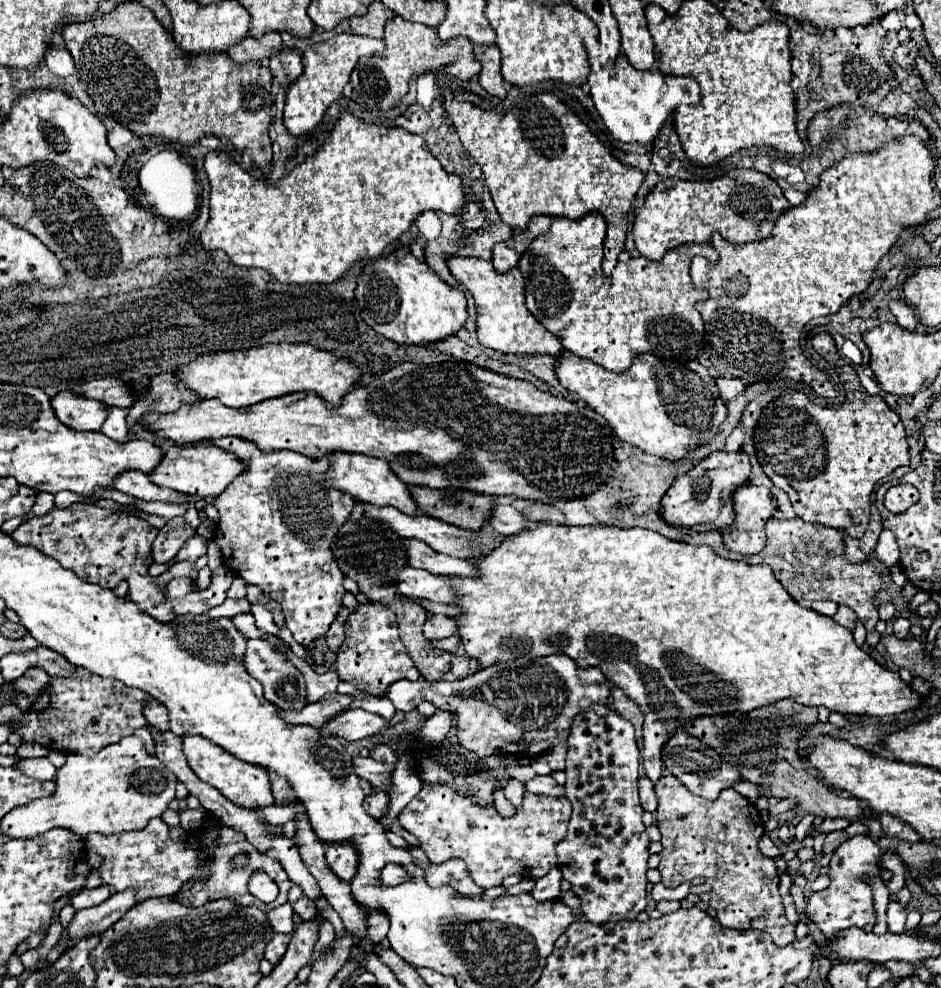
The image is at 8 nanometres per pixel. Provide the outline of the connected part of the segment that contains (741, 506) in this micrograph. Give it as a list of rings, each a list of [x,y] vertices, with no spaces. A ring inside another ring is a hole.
[[[742,485],[734,493],[734,523],[722,531],[724,547],[742,555],[760,553],[766,545],[764,525],[776,511],[768,487]]]

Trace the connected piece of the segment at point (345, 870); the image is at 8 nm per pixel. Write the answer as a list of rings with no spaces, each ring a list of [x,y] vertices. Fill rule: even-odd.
[[[350,843],[326,845],[326,863],[338,879],[350,883],[352,877],[356,875],[356,869],[358,869],[356,849]]]

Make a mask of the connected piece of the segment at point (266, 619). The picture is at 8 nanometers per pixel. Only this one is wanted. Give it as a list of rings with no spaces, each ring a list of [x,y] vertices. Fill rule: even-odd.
[[[254,603],[254,605],[252,605],[252,615],[254,615],[256,625],[258,625],[260,631],[264,631],[264,633],[268,633],[268,635],[274,635],[274,637],[279,637],[280,629],[276,627],[276,623],[274,623],[274,619],[272,619],[272,613],[270,613],[264,605]]]

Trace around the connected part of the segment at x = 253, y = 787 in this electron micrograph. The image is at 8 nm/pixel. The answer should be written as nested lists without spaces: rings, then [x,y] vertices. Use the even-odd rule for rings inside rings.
[[[184,735],[184,755],[188,759],[188,765],[192,771],[212,787],[216,787],[226,799],[230,799],[234,805],[246,807],[246,809],[262,809],[274,803],[272,791],[270,791],[270,781],[268,773],[264,767],[252,765],[252,763],[242,763],[234,759],[234,755],[226,755],[222,747],[216,747],[208,739],[202,739],[200,735]]]

